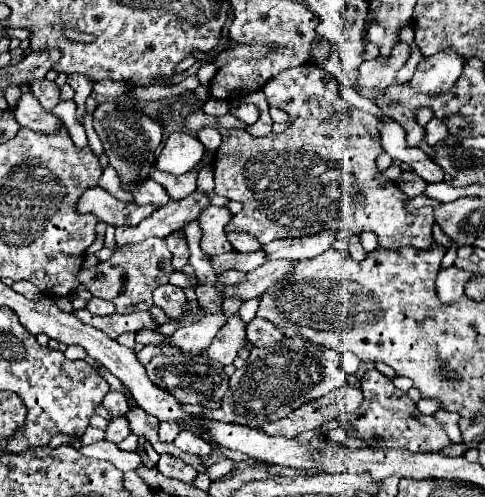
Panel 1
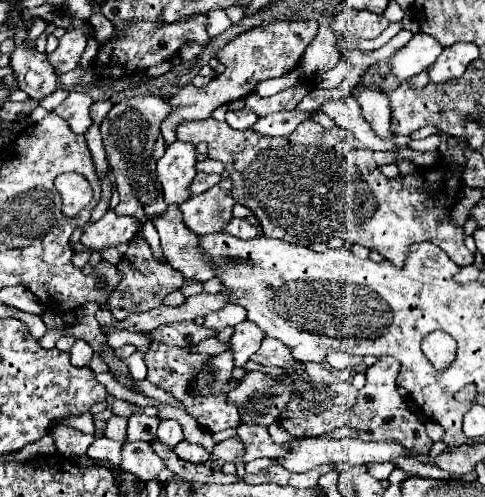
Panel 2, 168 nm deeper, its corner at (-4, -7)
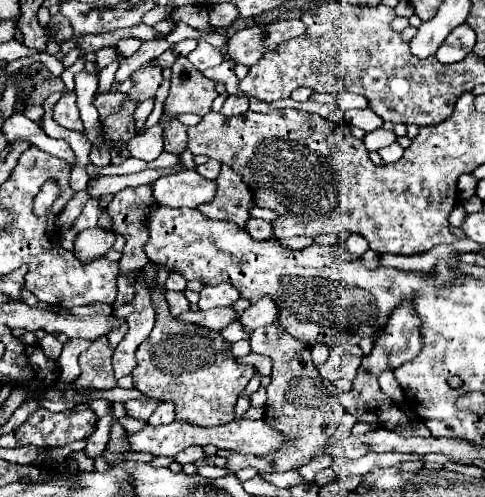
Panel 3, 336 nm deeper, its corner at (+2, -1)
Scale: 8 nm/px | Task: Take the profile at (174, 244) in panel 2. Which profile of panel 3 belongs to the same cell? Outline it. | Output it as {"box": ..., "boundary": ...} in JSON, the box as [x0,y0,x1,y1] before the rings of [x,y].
{"box":[166,272,188,290],"boundary":[[[170,272],[168,280],[166,280],[166,290],[184,290],[186,284],[188,284],[188,280],[180,272]]]}

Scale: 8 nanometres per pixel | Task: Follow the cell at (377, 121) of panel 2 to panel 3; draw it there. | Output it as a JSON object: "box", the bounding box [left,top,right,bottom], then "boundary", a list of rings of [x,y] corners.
{"box":[338,92,368,110],"boundary":[[[340,92],[338,94],[338,108],[340,110],[368,108],[368,100],[364,96],[356,96],[356,94],[350,94],[350,92]]]}

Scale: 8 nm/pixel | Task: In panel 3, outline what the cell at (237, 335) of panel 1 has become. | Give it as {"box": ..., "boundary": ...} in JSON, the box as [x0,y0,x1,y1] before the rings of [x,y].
{"box":[240,296,278,332],"boundary":[[[264,296],[264,298],[260,298],[258,304],[250,306],[250,308],[240,316],[240,324],[242,324],[242,328],[244,328],[246,332],[252,332],[252,330],[256,330],[256,328],[260,328],[260,326],[274,324],[274,322],[276,322],[276,314],[278,314],[276,304],[274,304],[268,296]]]}

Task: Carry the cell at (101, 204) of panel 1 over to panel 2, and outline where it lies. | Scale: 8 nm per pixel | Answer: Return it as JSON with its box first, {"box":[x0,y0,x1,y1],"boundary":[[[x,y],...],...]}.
{"box":[82,210,138,252],"boundary":[[[108,210],[102,220],[90,224],[82,234],[82,244],[86,252],[102,252],[110,246],[130,242],[138,232],[138,220],[132,216],[114,216],[114,210]]]}

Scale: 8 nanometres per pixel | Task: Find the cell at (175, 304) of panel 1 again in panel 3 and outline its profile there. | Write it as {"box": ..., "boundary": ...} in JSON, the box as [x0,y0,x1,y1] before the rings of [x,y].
{"box":[166,290,190,316],"boundary":[[[168,290],[168,292],[166,292],[166,302],[168,302],[168,308],[170,308],[170,312],[172,312],[174,316],[190,310],[190,302],[184,298],[182,292],[172,292],[172,290]]]}

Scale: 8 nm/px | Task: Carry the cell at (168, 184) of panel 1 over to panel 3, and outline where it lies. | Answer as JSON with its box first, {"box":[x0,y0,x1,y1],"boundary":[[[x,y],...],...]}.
{"box":[196,160,220,180],"boundary":[[[208,160],[206,164],[202,164],[202,166],[196,166],[196,170],[204,176],[204,178],[208,178],[208,180],[214,180],[216,176],[218,176],[218,172],[220,172],[220,162],[218,160]]]}

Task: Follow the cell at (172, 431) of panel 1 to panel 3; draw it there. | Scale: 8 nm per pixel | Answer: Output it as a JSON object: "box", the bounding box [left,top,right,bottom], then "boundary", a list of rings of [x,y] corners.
{"box":[148,402,174,426],"boundary":[[[160,402],[160,406],[156,408],[156,412],[150,416],[148,424],[150,426],[162,426],[162,424],[168,424],[168,422],[174,422],[174,404],[172,402]]]}

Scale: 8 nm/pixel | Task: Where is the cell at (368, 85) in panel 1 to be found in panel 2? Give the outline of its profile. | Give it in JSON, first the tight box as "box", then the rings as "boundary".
{"box":[390,32,444,78],"boundary":[[[422,32],[414,34],[414,38],[390,58],[394,74],[398,78],[416,76],[418,72],[422,72],[424,68],[434,64],[434,60],[440,56],[442,48],[444,46],[434,36],[428,36]]]}

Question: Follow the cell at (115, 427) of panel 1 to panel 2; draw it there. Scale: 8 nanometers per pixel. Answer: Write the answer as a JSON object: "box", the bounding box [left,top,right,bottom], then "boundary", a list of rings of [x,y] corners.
{"box":[126,414,160,442],"boundary":[[[144,414],[130,416],[128,418],[128,438],[126,438],[126,442],[136,442],[136,440],[152,442],[154,436],[156,436],[158,422],[160,422],[158,416],[144,416]]]}

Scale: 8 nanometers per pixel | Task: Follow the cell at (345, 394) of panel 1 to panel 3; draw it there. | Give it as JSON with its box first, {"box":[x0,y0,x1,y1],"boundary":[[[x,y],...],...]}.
{"box":[226,324,346,474],"boundary":[[[270,324],[270,326],[264,326],[250,334],[250,348],[256,354],[264,354],[264,356],[272,358],[272,364],[274,364],[272,376],[270,376],[272,382],[266,388],[268,402],[264,406],[264,420],[278,432],[290,436],[290,440],[294,440],[294,442],[290,442],[282,452],[266,456],[266,458],[240,456],[240,454],[232,452],[226,468],[232,474],[236,474],[238,470],[248,468],[248,466],[258,468],[259,473],[288,472],[288,470],[298,470],[300,466],[312,462],[312,458],[328,454],[330,450],[326,450],[326,442],[338,428],[346,410],[334,394],[336,386],[330,380],[322,378],[318,374],[316,366],[312,364],[308,346],[300,344],[294,336],[280,330],[278,326]]]}

